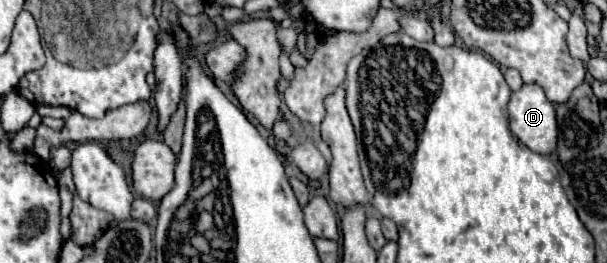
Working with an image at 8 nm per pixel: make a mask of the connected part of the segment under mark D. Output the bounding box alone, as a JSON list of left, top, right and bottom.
[508,84,558,154]

